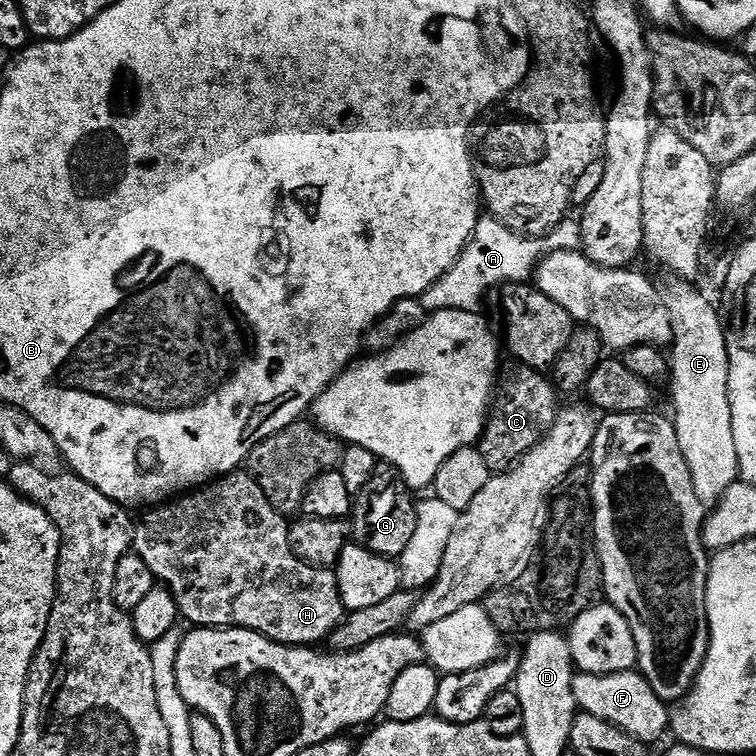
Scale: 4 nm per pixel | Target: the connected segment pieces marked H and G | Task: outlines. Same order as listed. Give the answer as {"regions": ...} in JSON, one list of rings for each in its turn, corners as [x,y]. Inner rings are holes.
{"regions":[[[[229,474],[199,490],[189,491],[181,495],[175,502],[164,502],[159,506],[152,506],[141,520],[137,519],[134,524],[134,552],[150,566],[150,574],[174,598],[177,613],[189,620],[189,625],[202,628],[245,628],[251,632],[262,634],[279,644],[290,644],[293,646],[316,646],[319,640],[327,641],[332,631],[345,619],[346,609],[340,600],[336,579],[331,571],[323,568],[315,568],[306,562],[302,562],[292,552],[288,541],[288,524],[285,517],[274,505],[268,501],[266,494],[256,485],[256,481],[247,474]]],[[[391,466],[377,467],[363,492],[359,493],[350,517],[350,536],[368,551],[387,558],[398,558],[411,536],[415,522],[413,501],[408,501],[410,489]]]]}

